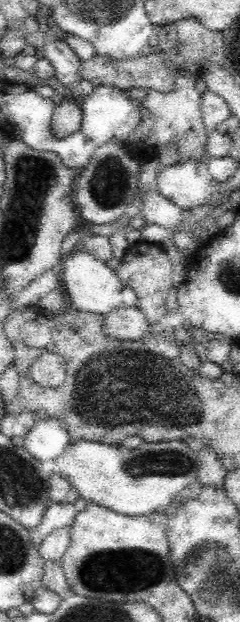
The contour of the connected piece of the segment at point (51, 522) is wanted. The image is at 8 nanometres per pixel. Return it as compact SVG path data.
M50 502L37 527L29 529L33 545L38 547L45 536L59 527L71 526L79 513L72 503Z

